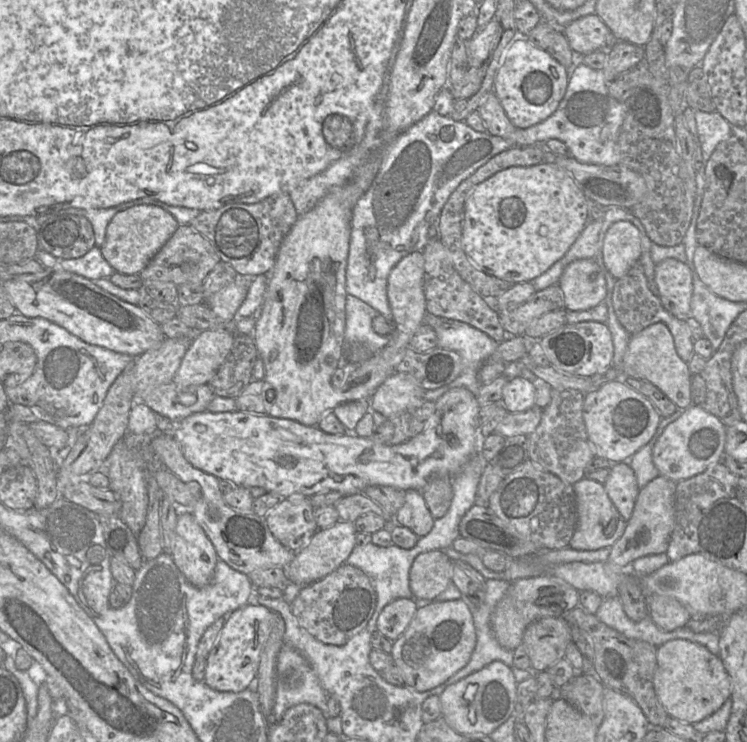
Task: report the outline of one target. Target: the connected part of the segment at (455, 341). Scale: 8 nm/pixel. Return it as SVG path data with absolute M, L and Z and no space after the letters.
M428 312L424 318L424 324L429 325L435 331L438 339L437 347L458 353L463 363L463 370L461 374L451 384L435 390L426 390L426 401L435 402L438 398L455 387L464 387L476 396L482 386L478 380L478 372L484 363L486 363L491 358L500 344L490 338L484 332L464 322L438 317Z

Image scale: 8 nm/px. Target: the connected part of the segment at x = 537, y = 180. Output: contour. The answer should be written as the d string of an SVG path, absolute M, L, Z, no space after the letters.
M547 162L528 167L512 166L492 175L482 183L478 184L470 192L466 199L464 208L462 246L471 262L485 273L512 284L531 283L535 278L545 273L553 264L567 253L569 248L585 228L587 215L587 198L571 175L562 168Z

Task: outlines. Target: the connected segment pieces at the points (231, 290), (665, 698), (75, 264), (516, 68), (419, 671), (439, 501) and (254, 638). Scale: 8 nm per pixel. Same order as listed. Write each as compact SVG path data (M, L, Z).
M238 275L234 282L207 299L205 301L207 306L221 319L234 321L238 308L245 300L249 284L254 278Z
M672 639L657 647L656 659L653 685L669 716L694 723L714 713L730 697L730 676L720 657L705 646L686 639Z
M94 246L84 256L76 259L58 259L61 269L83 276L89 280L110 278L114 268L105 260L101 247Z
M513 40L507 47L503 62L494 77L494 94L511 123L520 129L538 124L557 109L569 81L567 69L546 50L528 40Z
M463 599L417 608L406 630L393 641L391 656L406 688L424 692L439 686L469 661L476 644L472 612Z
M432 475L419 489L434 520L443 517L451 505L453 476Z
M246 603L230 612L206 657L205 684L221 692L241 692L252 687L256 679L262 648L273 625L274 612L259 604Z

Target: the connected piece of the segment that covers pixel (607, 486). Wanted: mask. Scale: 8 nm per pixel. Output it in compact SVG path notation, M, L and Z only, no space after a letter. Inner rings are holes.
M626 461L617 462L612 466L603 486L617 511L627 522L640 491L634 471Z

